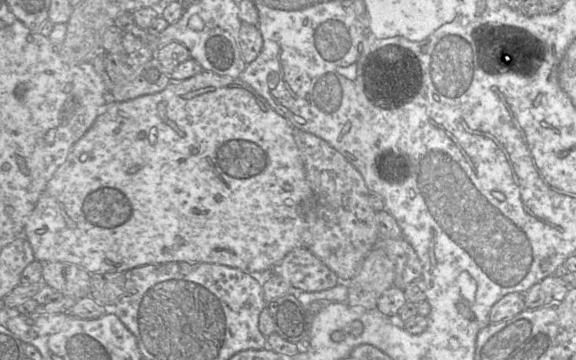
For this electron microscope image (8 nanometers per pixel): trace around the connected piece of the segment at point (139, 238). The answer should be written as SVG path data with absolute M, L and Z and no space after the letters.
M202 70L198 74L181 81L171 81L164 90L155 94L143 95L125 102L118 102L110 99L106 108L96 118L88 131L75 142L66 160L62 165L59 166L48 182L33 211L28 217L23 236L30 242L35 259L39 262L72 263L86 270L91 275L94 273L126 272L133 268L144 265L169 262L213 263L238 268L248 273L271 271L271 269L276 264L278 264L291 250L303 246L305 247L310 244L310 233L307 228L307 223L303 217L303 206L305 203L307 203L307 200L309 200L309 197L311 196L311 188L308 184L304 163L295 141L294 129L297 128L294 128L284 117L279 115L254 88L241 80L239 77L223 76L206 70Z

